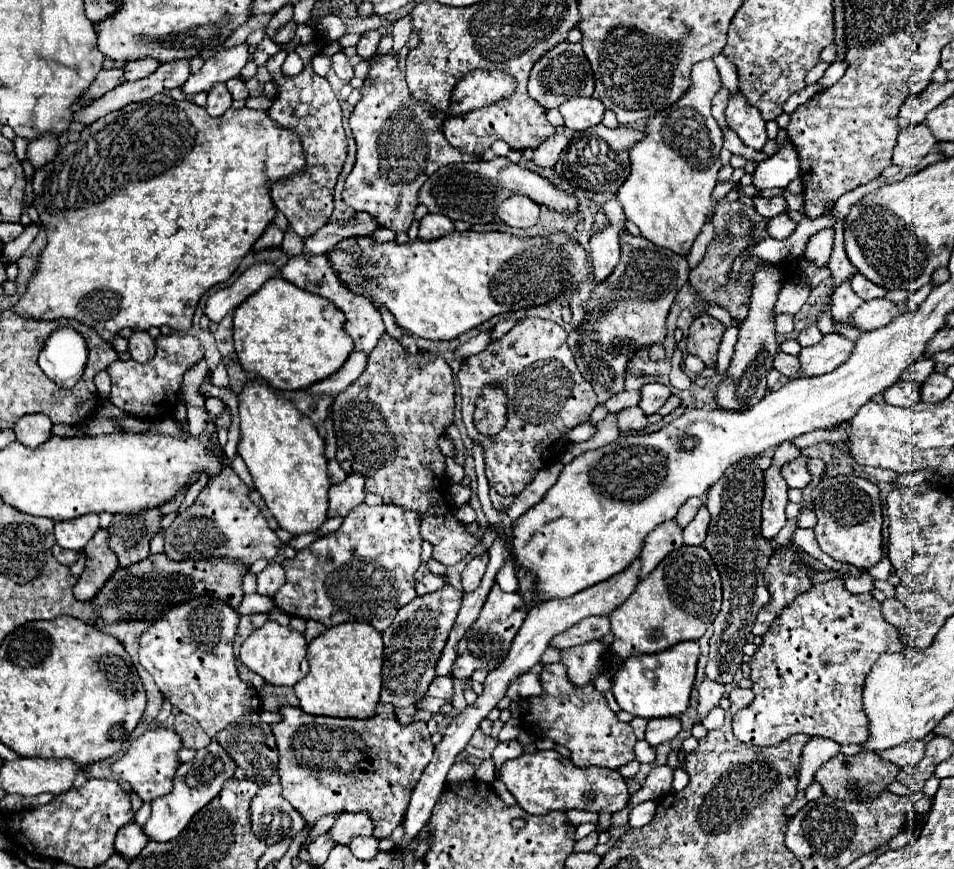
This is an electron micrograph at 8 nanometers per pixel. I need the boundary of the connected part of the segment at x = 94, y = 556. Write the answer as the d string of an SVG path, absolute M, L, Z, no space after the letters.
M98 530L84 548L86 568L74 586L74 596L80 602L90 602L98 594L98 588L116 572L118 558L108 548L108 532Z

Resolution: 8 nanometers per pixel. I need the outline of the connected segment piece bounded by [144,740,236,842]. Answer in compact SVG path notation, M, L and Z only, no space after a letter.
M212 740L206 748L198 750L192 762L180 764L174 776L174 790L152 802L152 814L144 824L144 834L148 836L148 840L170 842L178 838L178 834L188 826L190 818L198 810L202 810L212 798L218 796L218 792L222 790L222 784L234 776L234 770L236 770L234 760L230 760L230 754L224 752L224 748L220 748L216 740Z

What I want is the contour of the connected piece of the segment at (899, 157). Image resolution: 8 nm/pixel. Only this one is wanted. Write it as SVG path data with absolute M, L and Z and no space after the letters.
M924 122L918 126L906 128L898 134L898 144L892 154L892 164L900 168L914 168L930 152L934 144L936 144L936 138Z

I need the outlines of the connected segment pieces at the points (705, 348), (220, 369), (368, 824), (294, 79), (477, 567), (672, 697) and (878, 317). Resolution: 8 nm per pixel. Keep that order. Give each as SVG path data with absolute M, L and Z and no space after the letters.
M700 314L688 332L688 352L698 356L706 366L716 366L716 354L726 326L708 314Z
M220 363L212 372L212 382L218 387L226 387L229 385L229 381L230 380L225 365Z
M344 812L330 830L338 844L348 844L354 836L372 836L372 832L374 822L370 820L370 816L366 816L366 812Z
M312 42L312 44L300 44L294 48L294 52L298 52L298 56L304 62L302 72L296 76L282 74L282 64L288 56L286 50L280 50L278 54L270 56L270 60L266 62L266 68L270 70L272 78L280 86L278 96L274 98L274 104L268 110L268 114L274 122L278 122L284 128L290 128L292 132L300 136L302 148L306 154L306 172L300 172L292 176L290 180L272 184L272 200L288 218L292 230L298 236L310 236L328 222L334 210L334 184L348 156L348 142L346 142L346 132L342 128L342 112L340 112L338 98L332 92L328 80L318 76L310 64L312 56L318 54L322 46L324 46L322 42Z
M482 552L480 556L474 556L464 572L462 572L462 586L464 586L464 592L474 592L478 586L480 586L480 580L486 572L486 564L488 564L488 552Z
M680 642L664 652L634 654L626 658L618 672L612 676L612 694L618 706L642 718L680 716L682 712L686 712L690 702L698 656L700 656L698 642Z
M876 298L876 300L864 302L858 310L854 310L850 320L844 324L860 332L870 332L870 330L878 330L880 326L886 326L898 314L900 310L896 308L896 304L892 304L886 298Z

